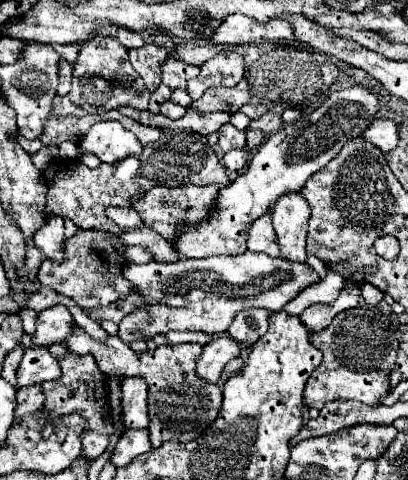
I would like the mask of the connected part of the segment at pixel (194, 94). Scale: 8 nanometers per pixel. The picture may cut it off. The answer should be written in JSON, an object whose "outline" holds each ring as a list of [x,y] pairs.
{"outline":[[[223,50],[209,62],[201,66],[201,74],[193,78],[187,86],[187,92],[191,100],[199,100],[203,92],[211,86],[223,84],[223,86],[235,86],[243,78],[243,58],[237,52]]]}

